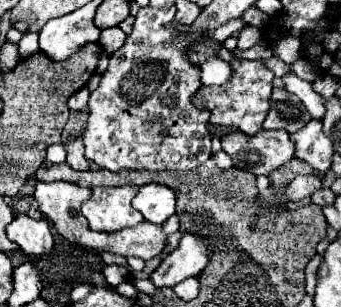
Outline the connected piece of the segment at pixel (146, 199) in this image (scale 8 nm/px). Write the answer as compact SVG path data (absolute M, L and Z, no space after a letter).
M145 184L139 188L139 194L133 198L133 206L143 214L151 224L163 224L175 214L175 192L161 184Z

